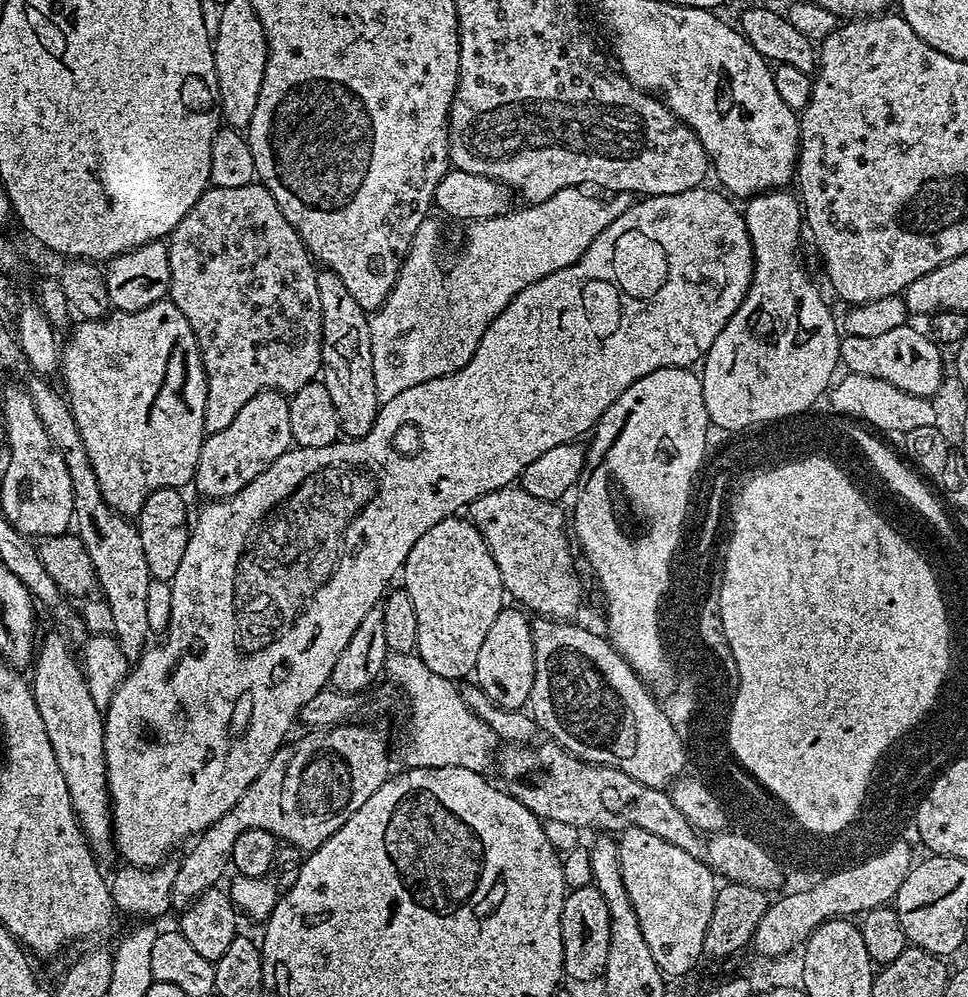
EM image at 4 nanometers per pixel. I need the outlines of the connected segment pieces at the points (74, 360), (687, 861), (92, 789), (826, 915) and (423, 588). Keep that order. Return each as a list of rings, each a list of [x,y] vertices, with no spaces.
[[[165,298],[146,306],[146,310],[133,312],[117,312],[104,317],[103,320],[80,320],[73,330],[72,337],[62,344],[59,371],[64,372],[64,388],[68,407],[72,409],[72,417],[78,426],[78,434],[82,434],[82,442],[86,446],[86,454],[90,458],[90,466],[94,466],[94,475],[98,478],[98,486],[102,486],[102,498],[106,498],[114,511],[129,518],[136,518],[142,510],[146,498],[163,488],[186,489],[193,483],[200,451],[204,445],[204,412],[208,408],[208,379],[204,363],[200,357],[200,347],[196,341],[194,330],[190,330],[190,322],[186,322],[186,314],[174,306],[170,298]]]
[[[639,828],[636,836],[628,840],[628,848],[632,848],[632,852],[624,852],[622,880],[626,882],[626,892],[634,902],[634,912],[642,926],[642,938],[646,938],[650,954],[654,954],[654,962],[658,962],[665,977],[684,976],[704,956],[704,939],[710,926],[710,914],[714,914],[718,880],[701,857],[686,854],[686,850],[676,852],[678,846],[668,848],[670,842],[658,838],[658,834],[644,836],[644,833],[646,830]]]
[[[59,631],[48,632],[45,636],[43,633],[30,668],[30,683],[54,758],[58,758],[58,770],[62,770],[62,778],[66,778],[66,790],[70,790],[76,821],[80,823],[92,851],[97,857],[104,858],[114,852],[112,799],[108,796],[108,771],[104,757],[104,712],[95,706],[81,661],[72,649],[68,637]]]
[[[892,844],[889,848],[882,849],[877,856],[869,855],[860,863],[840,866],[829,871],[829,876],[822,877],[817,884],[812,884],[801,892],[792,892],[781,900],[773,899],[766,914],[762,914],[762,922],[758,922],[758,930],[754,934],[751,947],[757,948],[756,952],[761,957],[795,952],[819,924],[837,918],[856,918],[875,908],[891,905],[896,899],[898,886],[902,886],[913,863],[910,845]]]
[[[460,514],[448,516],[438,522],[438,526],[430,526],[430,530],[414,542],[414,550],[410,550],[402,569],[403,580],[403,591],[410,594],[410,602],[414,602],[414,614],[418,618],[416,655],[430,666],[430,670],[434,670],[434,674],[442,674],[442,678],[460,682],[463,676],[471,677],[476,670],[478,654],[482,651],[482,641],[486,639],[494,618],[498,618],[500,611],[506,607],[502,574],[484,534],[472,525],[471,519]]]

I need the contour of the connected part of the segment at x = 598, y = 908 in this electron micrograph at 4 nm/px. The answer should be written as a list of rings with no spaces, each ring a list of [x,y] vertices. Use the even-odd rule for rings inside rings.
[[[595,884],[582,886],[569,891],[562,906],[562,958],[564,959],[564,975],[569,981],[598,979],[606,970],[606,958],[610,958],[610,906],[606,906],[606,898],[596,889]]]

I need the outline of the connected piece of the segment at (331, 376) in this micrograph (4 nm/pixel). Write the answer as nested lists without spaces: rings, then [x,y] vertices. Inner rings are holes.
[[[322,268],[316,273],[316,281],[319,288],[319,304],[322,306],[320,380],[329,391],[330,400],[338,413],[341,433],[349,439],[364,437],[373,428],[380,405],[374,381],[370,318],[364,308],[355,301],[338,274]]]

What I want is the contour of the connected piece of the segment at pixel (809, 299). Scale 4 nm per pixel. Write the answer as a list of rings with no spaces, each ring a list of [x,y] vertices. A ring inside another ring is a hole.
[[[773,190],[751,197],[747,204],[748,208],[745,207],[743,209],[743,214],[744,221],[748,227],[748,233],[752,239],[752,254],[754,257],[752,285],[748,288],[748,293],[742,302],[742,306],[738,306],[734,318],[730,318],[730,322],[724,327],[722,334],[718,334],[718,338],[714,338],[714,346],[710,346],[710,350],[705,354],[702,361],[702,367],[707,371],[705,392],[707,393],[708,408],[711,408],[712,411],[712,424],[719,421],[720,424],[728,425],[729,427],[748,424],[748,421],[761,420],[763,417],[784,415],[784,412],[789,412],[794,418],[799,417],[800,412],[806,411],[823,392],[825,395],[829,391],[830,385],[837,375],[836,364],[838,368],[838,365],[841,363],[840,346],[842,343],[842,332],[838,327],[838,320],[836,322],[835,318],[832,317],[832,312],[828,309],[828,304],[824,301],[823,294],[816,289],[815,282],[808,277],[807,270],[800,265],[800,260],[796,257],[800,252],[800,228],[802,232],[802,205],[799,199],[793,193],[791,196],[788,190]]]

